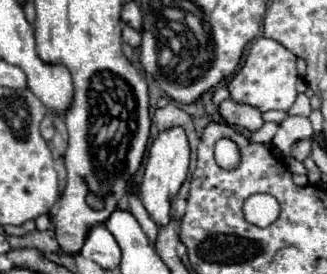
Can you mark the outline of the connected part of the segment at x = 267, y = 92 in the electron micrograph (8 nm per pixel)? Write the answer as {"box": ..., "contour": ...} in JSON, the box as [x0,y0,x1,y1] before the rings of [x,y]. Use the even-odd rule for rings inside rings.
{"box":[228,36,298,112],"contour":[[[262,36],[262,38],[256,38],[252,42],[244,66],[232,78],[228,88],[230,88],[232,100],[236,100],[240,104],[250,104],[262,112],[288,110],[294,104],[296,94],[298,94],[296,92],[296,80],[298,80],[296,56],[290,50],[286,50],[280,42]]]}

